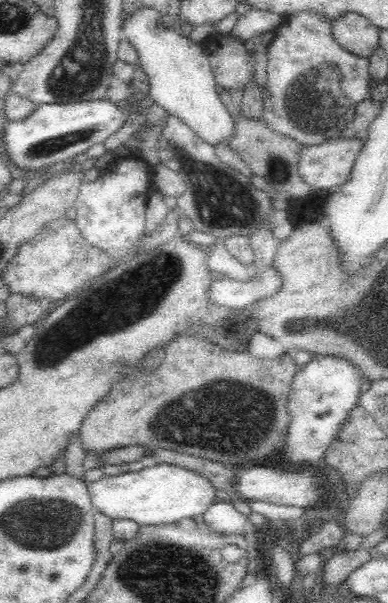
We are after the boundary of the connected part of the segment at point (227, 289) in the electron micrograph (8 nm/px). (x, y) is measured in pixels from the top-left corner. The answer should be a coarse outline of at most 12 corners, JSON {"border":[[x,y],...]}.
{"border":[[269,229],[250,235],[253,258],[246,280],[221,276],[216,302],[232,307],[276,297],[284,274]]}

